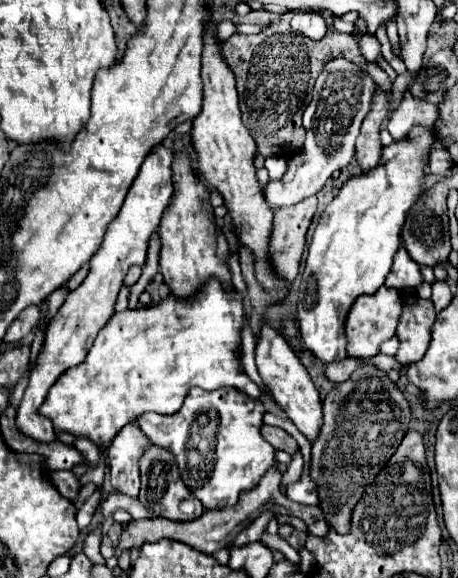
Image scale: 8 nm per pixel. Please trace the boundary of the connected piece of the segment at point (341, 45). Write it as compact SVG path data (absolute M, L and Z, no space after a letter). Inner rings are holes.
M328 28L326 36L318 42L306 38L304 34L288 34L284 42L274 42L274 32L270 30L262 30L254 36L234 34L222 44L222 48L228 66L236 74L244 126L252 132L258 146L258 156L254 160L256 168L262 168L264 160L270 156L290 158L300 150L306 134L302 126L302 112L312 100L318 74L330 60L344 56L346 60L358 64L364 72L368 66L350 34L342 34L332 28Z

